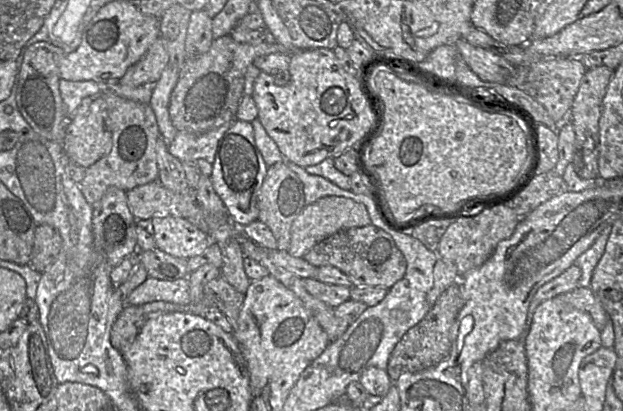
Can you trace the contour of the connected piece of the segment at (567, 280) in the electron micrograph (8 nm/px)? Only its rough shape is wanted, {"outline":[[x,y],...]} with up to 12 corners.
{"outline":[[574,263],[537,291],[528,310],[525,340],[537,307],[579,286],[581,269]]}

